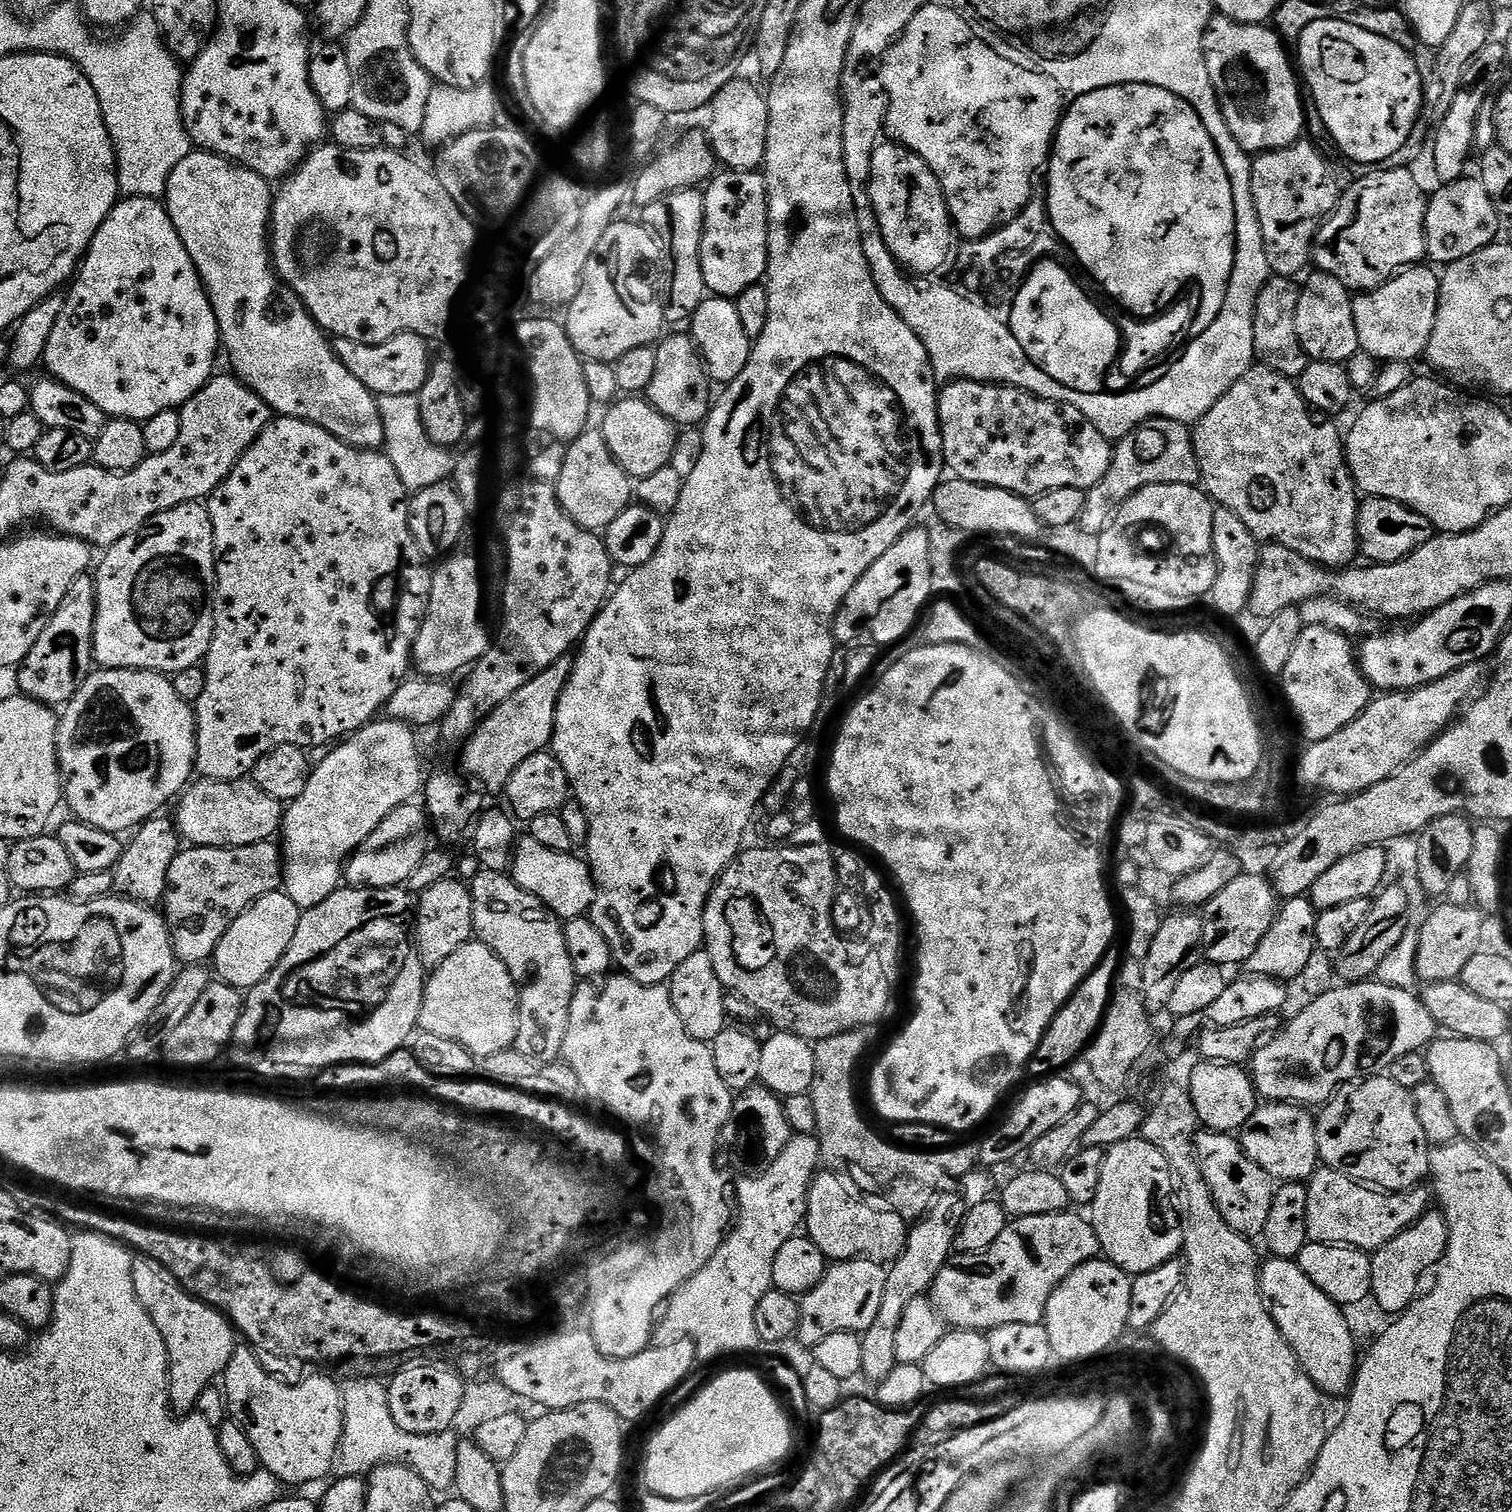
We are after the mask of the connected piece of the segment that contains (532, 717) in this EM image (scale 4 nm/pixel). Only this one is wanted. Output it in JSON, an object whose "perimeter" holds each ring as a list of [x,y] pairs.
{"perimeter":[[[571,655],[558,658],[558,662],[542,670],[538,678],[530,678],[526,686],[519,688],[515,694],[510,694],[510,698],[506,698],[506,702],[493,710],[476,727],[475,732],[463,741],[463,771],[469,777],[476,776],[472,778],[477,785],[483,786],[489,793],[503,793],[510,782],[510,774],[514,774],[514,770],[518,770],[518,766],[522,766],[522,762],[526,762],[530,754],[538,754],[551,745],[558,698],[572,672],[572,661]]]}

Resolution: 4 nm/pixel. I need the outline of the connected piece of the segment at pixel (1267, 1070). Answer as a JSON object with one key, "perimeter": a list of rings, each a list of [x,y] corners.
{"perimeter":[[[1344,982],[1326,994],[1309,999],[1307,1003],[1308,1005],[1289,1024],[1287,1021],[1279,1032],[1275,1033],[1271,1038],[1265,1039],[1252,1053],[1250,1061],[1252,1085],[1256,1087],[1257,1097],[1263,1098],[1265,1101],[1277,1104],[1299,1104],[1301,1106],[1313,1106],[1312,1104],[1316,1104],[1315,1106],[1323,1106],[1336,1095],[1336,1091],[1343,1085],[1359,1082],[1373,1075],[1377,1070],[1388,1069],[1390,1062],[1394,1062],[1394,1058],[1402,1058],[1402,1054],[1427,1049],[1428,1045],[1438,1036],[1438,1026],[1434,1022],[1430,1010],[1426,1010],[1423,999],[1415,991],[1398,990],[1394,986],[1386,986],[1379,982]]]}

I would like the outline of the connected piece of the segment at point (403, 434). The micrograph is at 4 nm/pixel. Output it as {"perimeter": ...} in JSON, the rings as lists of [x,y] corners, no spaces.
{"perimeter":[[[378,396],[377,414],[384,431],[383,453],[398,470],[402,486],[412,494],[426,490],[435,484],[445,483],[454,472],[454,456],[426,438],[420,422],[420,411],[415,396]]]}

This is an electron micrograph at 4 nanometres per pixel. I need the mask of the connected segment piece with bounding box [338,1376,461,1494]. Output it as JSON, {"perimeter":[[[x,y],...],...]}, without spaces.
{"perimeter":[[[360,1376],[357,1380],[343,1381],[344,1394],[344,1437],[340,1439],[338,1453],[339,1471],[346,1476],[363,1477],[371,1473],[373,1468],[379,1468],[382,1464],[404,1464],[418,1474],[418,1478],[426,1481],[433,1493],[440,1494],[453,1487],[456,1483],[456,1461],[458,1460],[458,1446],[461,1437],[455,1431],[449,1430],[438,1434],[406,1434],[394,1417],[390,1415],[390,1402],[388,1401],[388,1389],[383,1383],[371,1380],[368,1376]]]}

